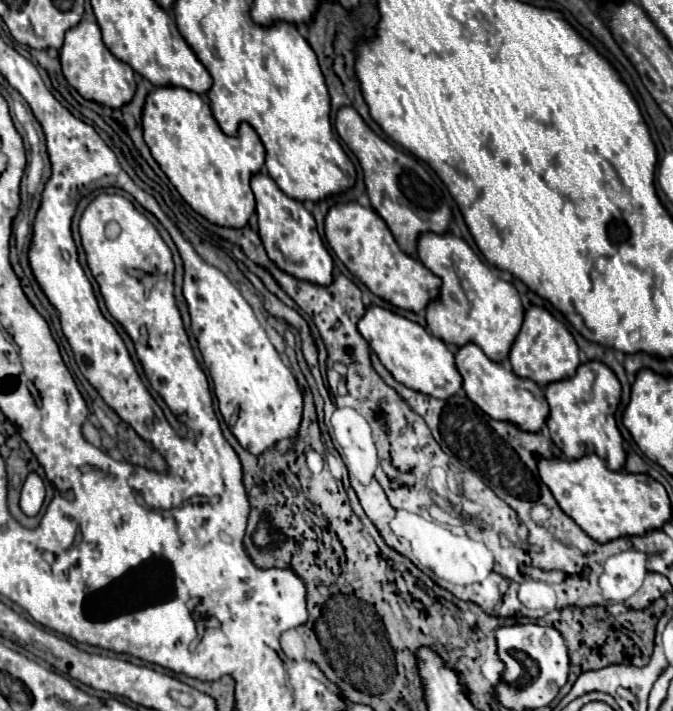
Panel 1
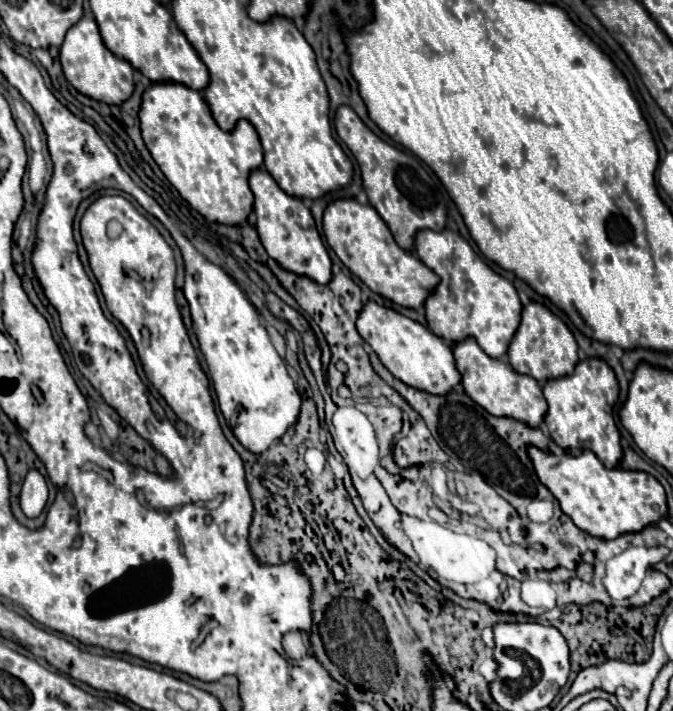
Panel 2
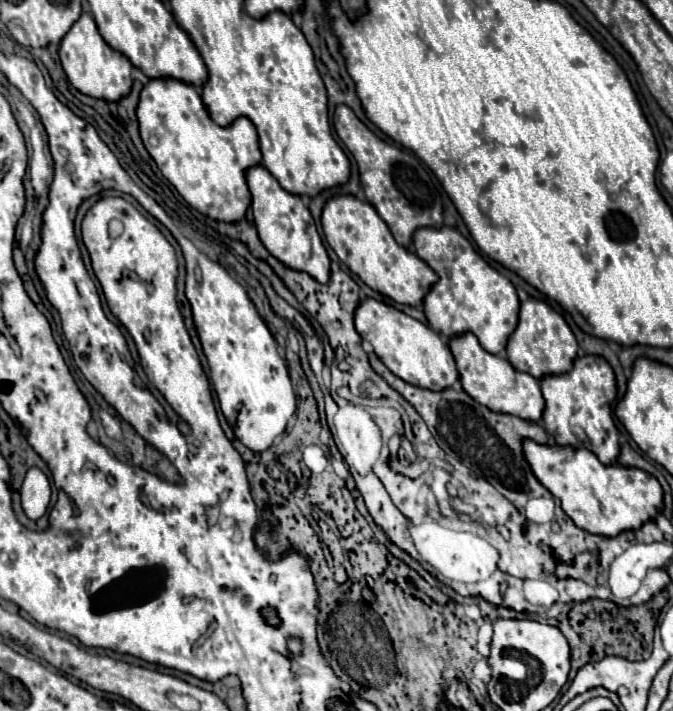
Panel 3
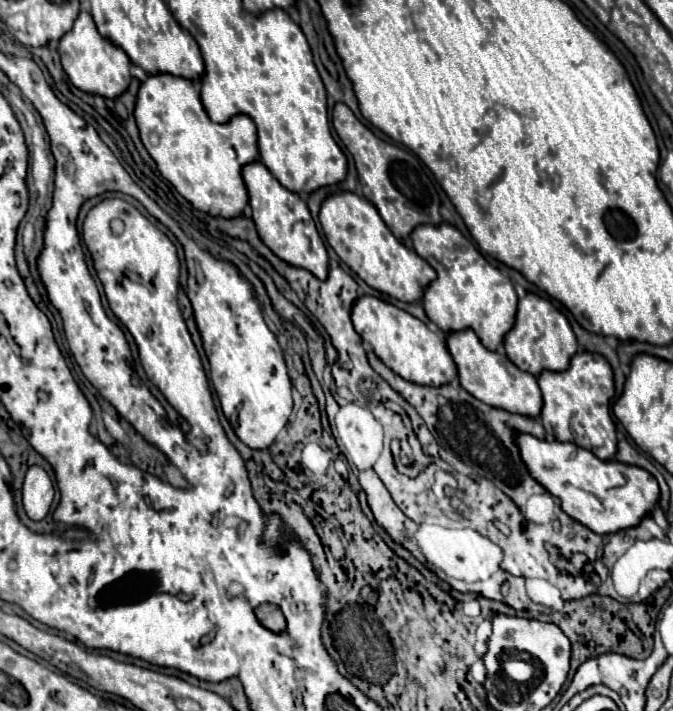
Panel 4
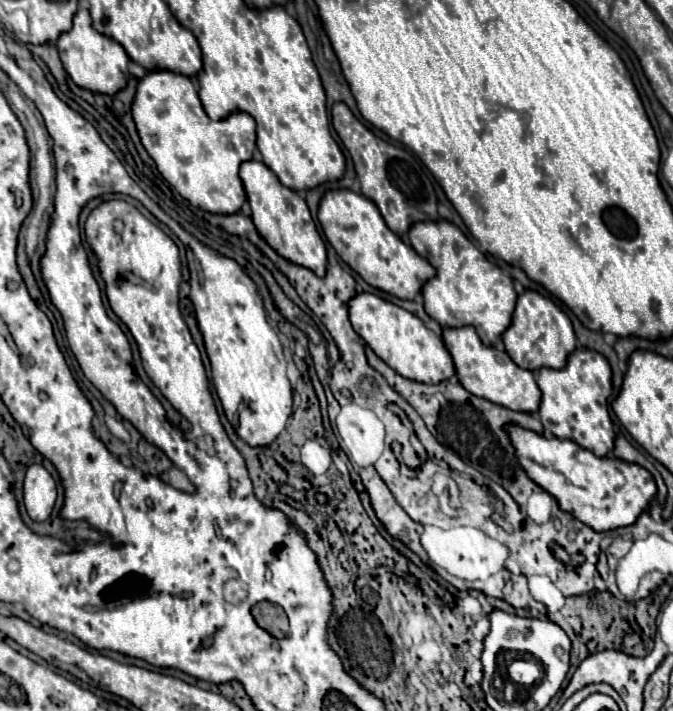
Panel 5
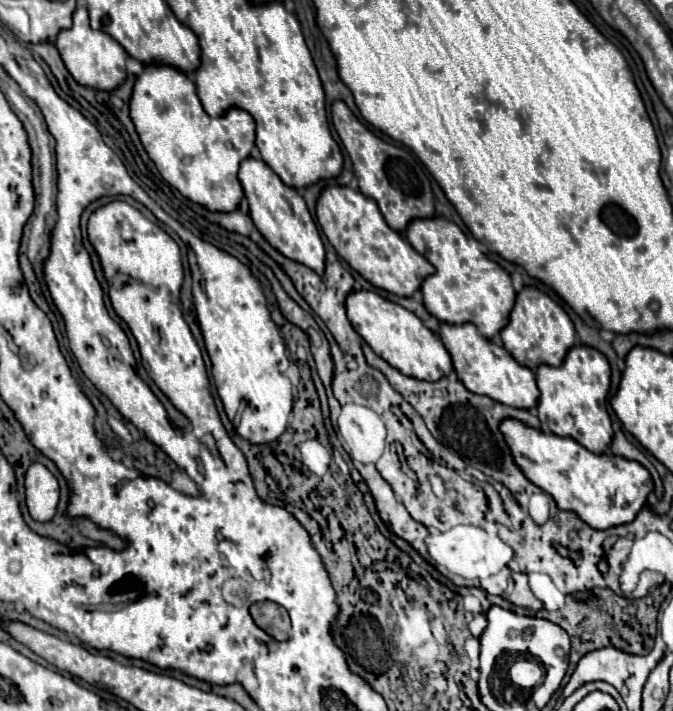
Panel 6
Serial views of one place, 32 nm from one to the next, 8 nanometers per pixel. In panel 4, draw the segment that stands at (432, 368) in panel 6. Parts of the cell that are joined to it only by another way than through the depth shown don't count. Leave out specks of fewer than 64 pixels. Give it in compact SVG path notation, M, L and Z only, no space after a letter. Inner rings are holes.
M360 296L352 304L352 324L362 340L374 348L374 354L404 380L440 386L456 378L456 364L442 338L406 310L400 310L376 296Z

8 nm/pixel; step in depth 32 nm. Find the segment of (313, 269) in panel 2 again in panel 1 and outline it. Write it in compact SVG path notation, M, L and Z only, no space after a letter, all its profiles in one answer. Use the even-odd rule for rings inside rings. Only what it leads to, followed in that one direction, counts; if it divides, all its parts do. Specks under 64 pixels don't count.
M254 174L250 180L252 192L256 196L256 216L258 216L258 232L262 244L270 256L270 260L284 272L292 274L294 278L308 280L312 284L328 286L332 282L332 256L328 254L312 214L300 200L286 196L276 182L268 174Z

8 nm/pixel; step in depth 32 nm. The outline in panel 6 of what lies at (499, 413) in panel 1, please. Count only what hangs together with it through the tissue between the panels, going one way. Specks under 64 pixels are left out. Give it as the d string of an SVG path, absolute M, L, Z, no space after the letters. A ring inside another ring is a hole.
M440 322L438 336L446 350L452 356L454 370L460 378L460 382L476 394L490 396L502 404L514 406L514 408L530 408L536 406L536 400L540 396L540 390L536 388L534 372L520 362L514 360L514 356L500 344L496 344L490 338L484 338L472 322L466 324L448 324Z

